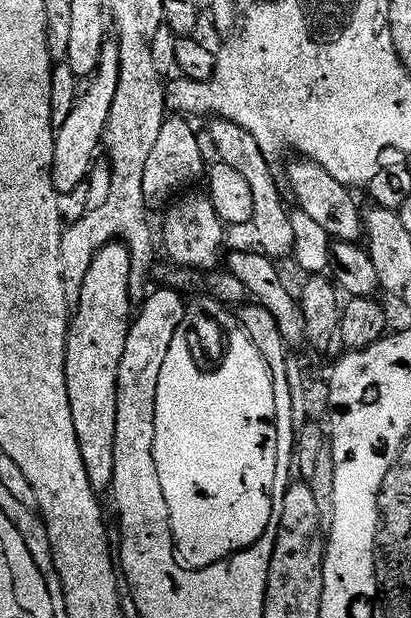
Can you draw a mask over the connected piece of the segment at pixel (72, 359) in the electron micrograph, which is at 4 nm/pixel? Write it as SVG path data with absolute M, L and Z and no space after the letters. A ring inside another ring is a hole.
M110 243L104 245L100 251L93 256L92 261L89 262L87 268L84 270L85 278L81 281L81 302L76 302L75 312L72 314L70 323L69 323L69 340L65 343L65 378L67 379L67 395L69 396L69 402L71 403L71 419L75 423L75 435L79 439L79 451L83 455L83 467L87 467L87 479L91 479L91 487L98 493L98 495L105 495L110 492L113 488L113 480L115 479L115 419L117 418L117 384L119 383L119 363L123 359L123 347L127 347L127 335L129 334L129 327L131 324L131 318L135 313L135 305L133 309L133 305L129 302L129 276L132 275L134 269L135 273L135 262L126 246L121 243Z

